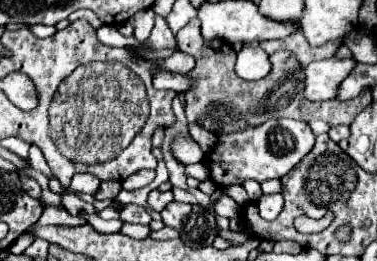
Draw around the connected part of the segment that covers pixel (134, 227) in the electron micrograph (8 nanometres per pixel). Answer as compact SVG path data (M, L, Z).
M123 224L121 232L131 236L131 238L139 238L139 240L151 236L151 228L149 226L141 226L141 224Z

